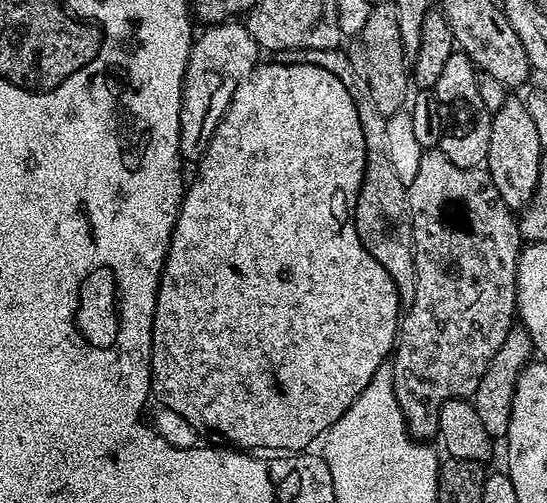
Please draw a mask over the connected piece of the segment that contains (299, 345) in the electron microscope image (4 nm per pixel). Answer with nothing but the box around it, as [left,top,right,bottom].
[150,63,400,454]

